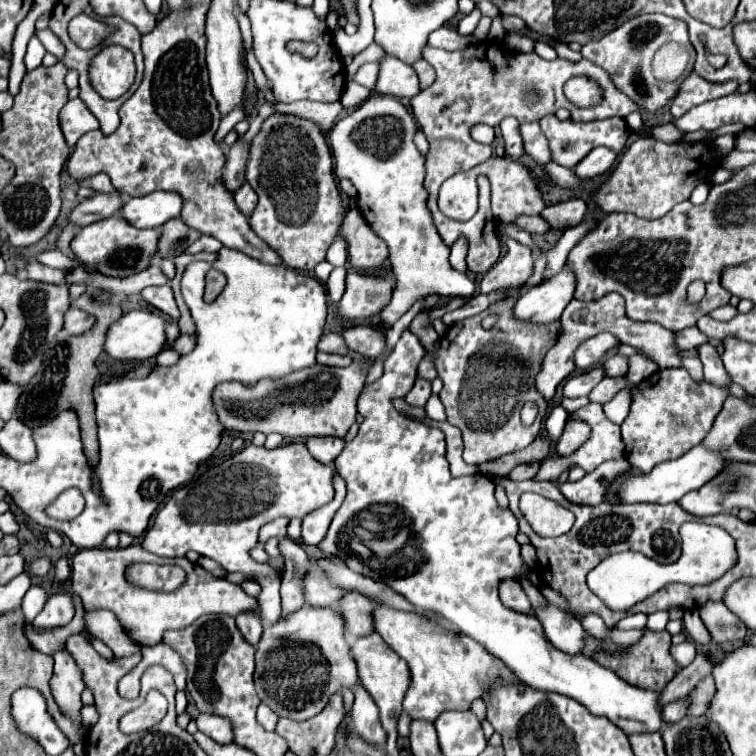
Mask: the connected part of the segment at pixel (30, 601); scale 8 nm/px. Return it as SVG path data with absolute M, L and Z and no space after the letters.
M34 583L28 589L28 593L26 593L24 601L22 601L22 613L24 613L24 621L26 623L32 623L36 619L36 615L42 611L46 599L48 599L48 595L46 595L46 591L40 585Z

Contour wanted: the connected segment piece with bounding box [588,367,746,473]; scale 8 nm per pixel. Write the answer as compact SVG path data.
M684 368L662 369L640 383L628 383L626 377L604 377L590 393L588 399L604 405L618 391L628 389L632 403L630 413L622 423L622 439L626 443L626 459L642 473L648 473L656 463L676 459L688 449L698 445L712 427L716 413L722 409L728 395L746 397L740 385L716 387L714 383L694 381Z

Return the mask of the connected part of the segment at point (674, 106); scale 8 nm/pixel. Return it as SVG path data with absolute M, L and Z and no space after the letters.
M692 71L688 77L684 77L684 81L678 87L678 93L670 101L670 113L672 113L674 119L678 119L688 109L692 109L692 107L696 107L696 105L700 105L704 101L718 99L718 97L734 93L736 87L738 87L738 83L720 83L720 85L706 83L702 77L698 77Z

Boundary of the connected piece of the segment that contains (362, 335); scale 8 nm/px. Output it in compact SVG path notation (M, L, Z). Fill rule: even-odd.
M352 325L342 333L346 347L364 357L378 357L384 351L384 335L366 325Z

